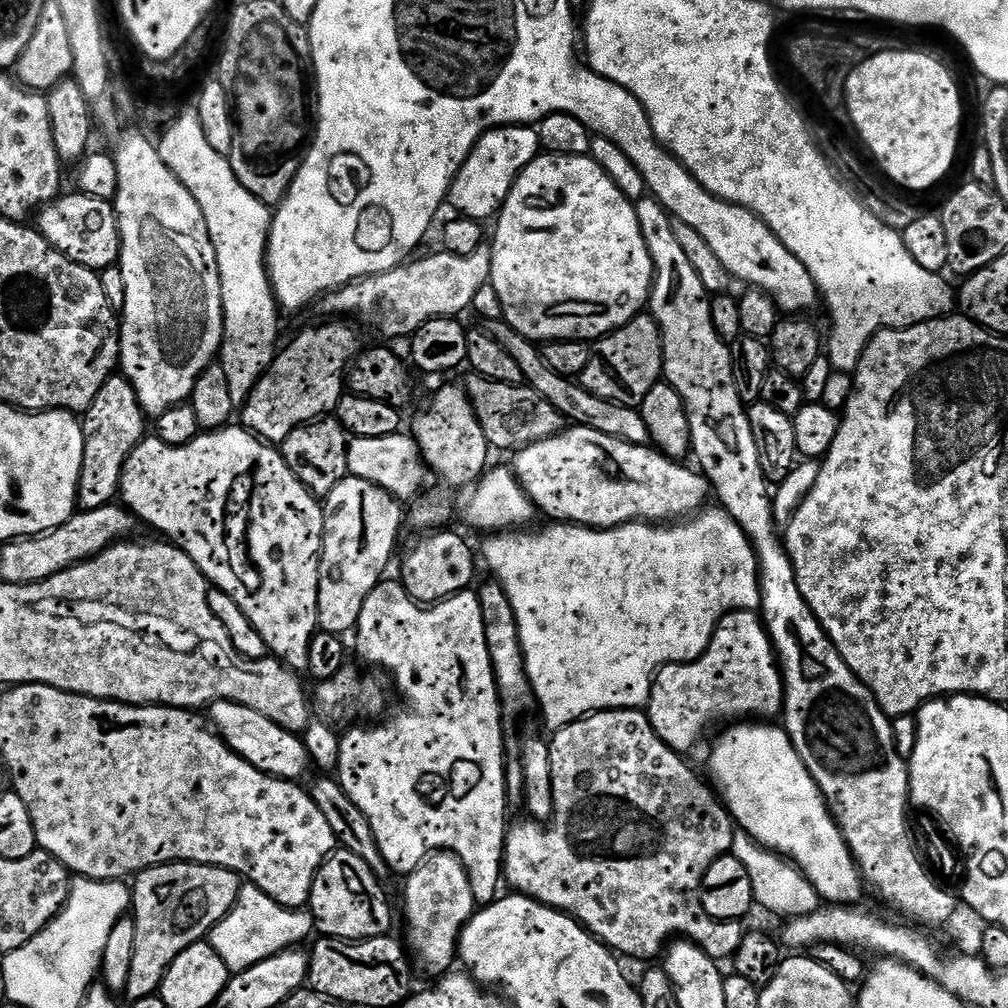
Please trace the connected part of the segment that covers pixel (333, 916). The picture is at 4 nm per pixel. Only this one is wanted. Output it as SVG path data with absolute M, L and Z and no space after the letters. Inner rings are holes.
M345 850L333 852L314 878L310 911L315 931L334 940L369 940L389 935L393 931L392 908L384 897L384 888L362 857Z

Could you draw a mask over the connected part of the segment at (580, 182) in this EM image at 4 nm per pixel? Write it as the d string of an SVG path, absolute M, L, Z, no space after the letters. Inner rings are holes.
M541 154L535 160L531 160L527 166L520 172L516 184L510 190L510 194L506 198L504 207L500 209L495 217L496 233L491 233L490 247L492 249L492 278L490 283L494 286L494 291L498 293L498 299L502 301L502 314L504 321L510 326L514 326L514 330L518 330L518 334L522 334L527 340L533 342L547 342L549 340L583 340L585 342L595 342L607 332L618 330L622 326L626 326L626 322L630 322L635 316L641 315L645 311L646 305L649 303L652 294L652 259L650 258L650 250L646 246L646 238L642 238L642 226L638 226L638 214L636 213L636 205L633 201L626 198L626 194L622 194L622 190L618 190L618 186L614 186L614 182L610 182L610 174L606 174L606 170L602 170L602 166L598 166L598 162L593 160L591 155L586 156L558 156L555 154Z

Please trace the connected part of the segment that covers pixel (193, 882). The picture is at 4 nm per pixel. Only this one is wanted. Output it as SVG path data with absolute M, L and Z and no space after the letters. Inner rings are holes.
M187 862L148 868L135 877L134 883L130 908L136 922L136 941L126 989L132 1002L159 993L162 978L174 958L207 937L234 906L242 887L241 877L229 868Z

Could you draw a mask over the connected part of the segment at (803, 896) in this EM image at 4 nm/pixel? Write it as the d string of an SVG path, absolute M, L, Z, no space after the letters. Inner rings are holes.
M743 834L733 835L731 855L746 866L746 874L750 874L752 894L757 905L760 904L768 912L783 918L805 916L821 907L822 901L814 886L800 873L795 864L784 859L783 856L770 852L762 845L757 844L751 836Z

